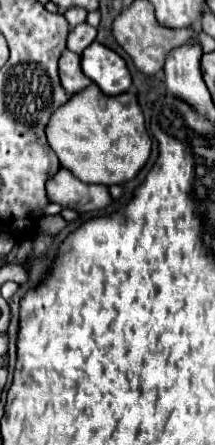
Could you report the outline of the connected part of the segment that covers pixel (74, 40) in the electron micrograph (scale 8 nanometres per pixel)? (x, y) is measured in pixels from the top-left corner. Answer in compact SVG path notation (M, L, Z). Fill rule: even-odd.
M81 22L75 28L71 28L67 38L67 48L81 54L95 40L95 36L97 36L97 28L89 26L87 22Z

